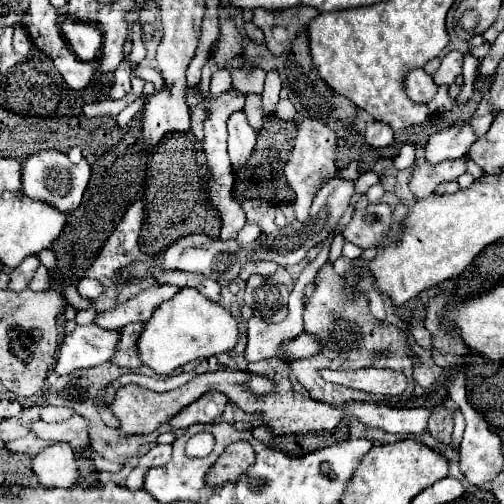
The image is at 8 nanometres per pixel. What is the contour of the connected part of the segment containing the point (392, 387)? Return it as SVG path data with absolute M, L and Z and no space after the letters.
M356 369L356 371L322 371L322 377L332 383L356 383L356 389L382 395L402 395L406 391L406 375L392 369Z

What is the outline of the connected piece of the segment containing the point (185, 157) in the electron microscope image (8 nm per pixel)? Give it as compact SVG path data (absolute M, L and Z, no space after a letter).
M192 131L172 133L170 141L160 143L152 153L152 185L144 195L144 225L140 233L140 247L146 255L164 251L174 239L190 233L204 233L218 239L220 217L208 201L208 169L202 143Z

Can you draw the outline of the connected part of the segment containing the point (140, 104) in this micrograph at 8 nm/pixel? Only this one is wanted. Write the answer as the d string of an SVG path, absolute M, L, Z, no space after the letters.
M144 96L136 100L136 102L128 105L126 108L124 108L116 117L116 122L119 125L119 127L123 128L125 127L129 122L133 120L133 118L136 116L136 114L140 113L140 111L144 107L144 103L146 99Z

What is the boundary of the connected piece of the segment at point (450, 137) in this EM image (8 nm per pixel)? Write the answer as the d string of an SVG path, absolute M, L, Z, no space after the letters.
M452 125L444 131L438 131L430 135L424 151L426 151L426 161L428 163L442 163L448 159L460 159L468 153L470 143L474 143L474 131L470 125L458 127Z

